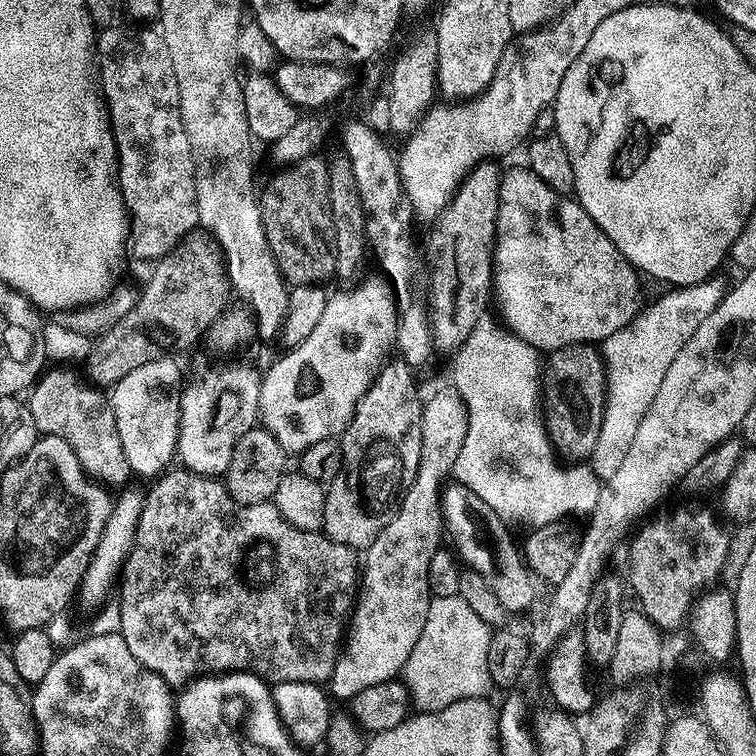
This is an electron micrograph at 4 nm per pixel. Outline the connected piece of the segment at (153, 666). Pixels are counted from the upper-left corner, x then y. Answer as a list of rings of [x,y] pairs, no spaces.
[[[176,466],[171,470],[165,471],[153,484],[156,485],[150,490],[147,489],[144,497],[142,514],[138,518],[138,528],[134,534],[132,549],[130,550],[128,557],[124,559],[122,575],[118,580],[118,590],[120,588],[120,600],[118,599],[120,627],[118,631],[126,642],[126,646],[130,646],[130,654],[134,654],[136,661],[146,670],[161,676],[169,686],[183,686],[195,680],[197,676],[223,674],[225,672],[252,673],[253,675],[260,677],[261,680],[271,682],[272,684],[281,684],[282,682],[310,682],[311,684],[323,685],[325,682],[331,681],[332,671],[336,665],[336,657],[339,656],[342,651],[342,637],[346,632],[346,621],[349,619],[350,613],[354,607],[354,601],[358,595],[357,553],[353,551],[353,549],[347,548],[345,544],[334,542],[329,536],[324,535],[323,531],[307,532],[306,530],[298,530],[298,526],[290,526],[290,522],[286,522],[286,518],[282,518],[282,514],[278,514],[275,504],[271,502],[267,504],[240,504],[232,495],[230,495],[228,489],[224,487],[219,479],[211,476],[199,476],[198,474],[188,471],[188,469],[183,466]]]

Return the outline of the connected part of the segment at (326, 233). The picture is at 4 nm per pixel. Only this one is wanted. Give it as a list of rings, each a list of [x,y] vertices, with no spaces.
[[[319,155],[307,156],[297,164],[285,167],[268,184],[268,193],[259,197],[260,223],[264,225],[268,249],[276,259],[280,274],[289,285],[323,285],[323,280],[332,280],[336,274],[336,249],[332,246],[332,215],[330,214],[329,161],[319,160]]]

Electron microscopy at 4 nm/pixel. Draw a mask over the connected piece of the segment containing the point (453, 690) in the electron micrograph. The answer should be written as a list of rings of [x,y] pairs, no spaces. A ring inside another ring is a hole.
[[[459,595],[437,596],[429,599],[426,626],[410,650],[402,673],[410,704],[416,712],[446,710],[454,702],[466,698],[481,698],[490,688],[492,679],[488,673],[488,647],[493,633],[490,627],[478,618]]]

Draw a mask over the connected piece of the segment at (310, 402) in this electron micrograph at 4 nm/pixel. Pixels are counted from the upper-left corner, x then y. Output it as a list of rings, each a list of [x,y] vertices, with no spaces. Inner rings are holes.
[[[361,279],[350,292],[329,295],[322,318],[310,330],[303,342],[296,348],[287,349],[260,377],[260,418],[259,423],[274,436],[278,446],[286,454],[299,454],[314,442],[331,440],[343,433],[344,427],[352,420],[352,414],[362,394],[370,388],[374,378],[386,363],[388,351],[396,343],[397,301],[394,292],[388,289],[384,280]]]

